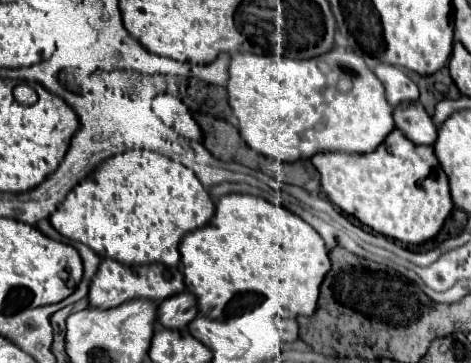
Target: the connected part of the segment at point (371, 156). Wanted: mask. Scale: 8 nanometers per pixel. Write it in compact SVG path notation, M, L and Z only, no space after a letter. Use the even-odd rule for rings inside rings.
M393 129L387 139L371 153L317 153L311 163L321 175L321 189L337 207L357 217L373 231L407 245L419 245L427 239L433 239L453 209L448 179L433 155L433 147L417 145L405 139L405 135L401 135L397 129Z

